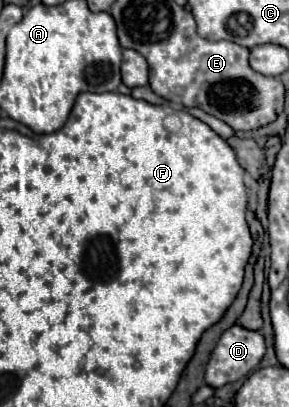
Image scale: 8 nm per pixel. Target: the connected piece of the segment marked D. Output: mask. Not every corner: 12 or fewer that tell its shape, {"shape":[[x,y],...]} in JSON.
{"shape":[[227,329],[205,367],[219,389],[245,377],[265,355],[259,331]]}

